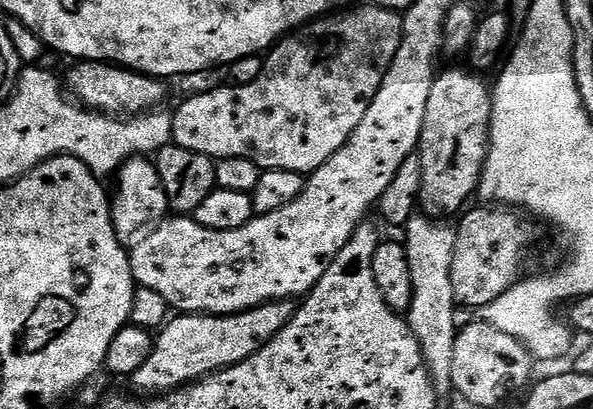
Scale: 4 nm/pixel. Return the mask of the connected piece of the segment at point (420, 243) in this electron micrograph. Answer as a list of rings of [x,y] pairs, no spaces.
[[[415,214],[406,223],[404,243],[408,270],[412,274],[412,302],[408,313],[410,332],[422,351],[422,357],[434,386],[452,385],[452,346],[458,337],[454,324],[456,305],[452,294],[452,254],[455,229],[426,214]]]

